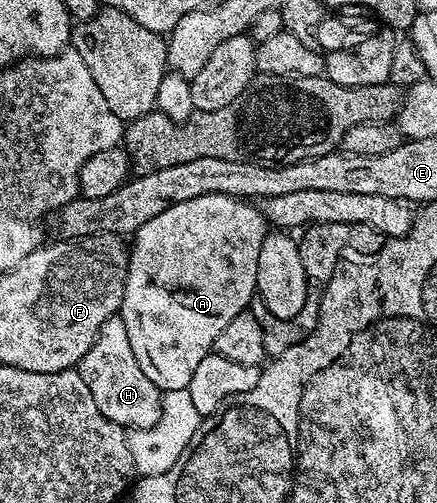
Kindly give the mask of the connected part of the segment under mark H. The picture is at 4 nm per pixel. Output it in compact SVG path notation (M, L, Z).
M113 315L107 319L105 326L97 334L93 346L81 358L77 371L89 386L89 394L93 394L93 402L97 402L97 410L109 418L109 422L119 425L124 430L132 428L151 428L159 420L159 411L163 409L160 389L145 378L145 370L137 366L137 357L133 354L133 346L129 346L129 334L125 331L125 322L120 316Z

